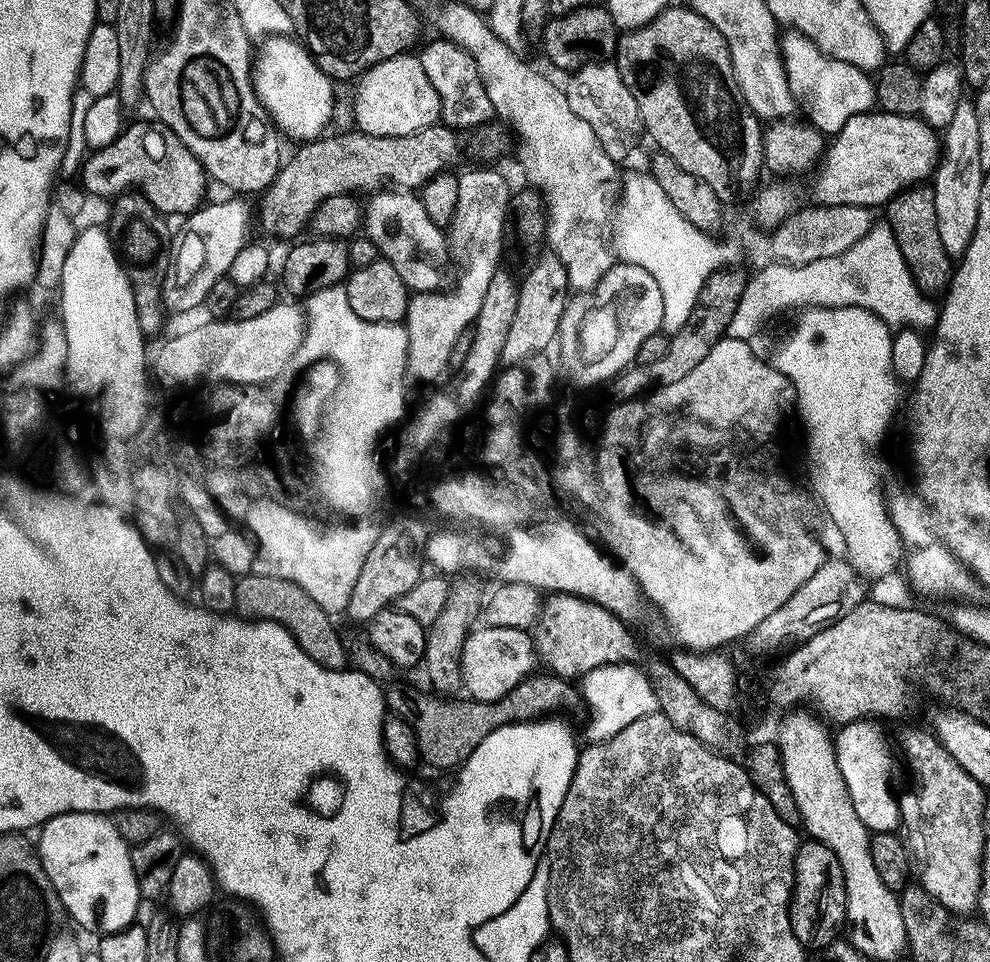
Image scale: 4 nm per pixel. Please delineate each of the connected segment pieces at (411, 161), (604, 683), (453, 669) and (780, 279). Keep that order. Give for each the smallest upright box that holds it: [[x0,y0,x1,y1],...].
[[259,122,462,241],[582,664,657,741],[422,579,480,698],[725,218,939,341]]

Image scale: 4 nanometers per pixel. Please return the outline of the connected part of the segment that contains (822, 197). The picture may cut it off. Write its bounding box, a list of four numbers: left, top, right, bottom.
[815,110,942,209]

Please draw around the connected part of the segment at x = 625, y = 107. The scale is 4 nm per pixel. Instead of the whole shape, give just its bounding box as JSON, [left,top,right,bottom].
[564,62,643,164]

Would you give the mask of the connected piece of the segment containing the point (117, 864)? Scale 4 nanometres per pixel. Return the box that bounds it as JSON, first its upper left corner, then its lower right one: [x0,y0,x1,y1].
[39,812,142,934]

